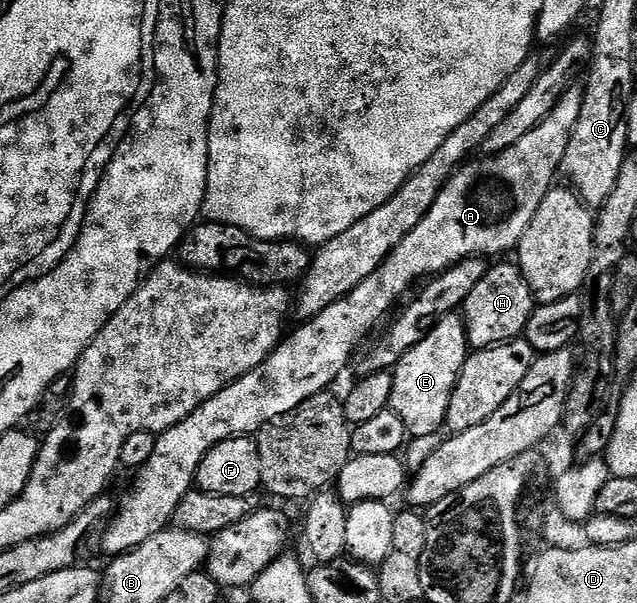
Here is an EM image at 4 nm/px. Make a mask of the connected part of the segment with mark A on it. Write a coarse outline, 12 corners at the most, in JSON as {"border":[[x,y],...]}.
{"border":[[584,86],[468,160],[379,269],[158,434],[106,522],[130,553],[201,459],[324,392],[414,281],[518,246]]}

